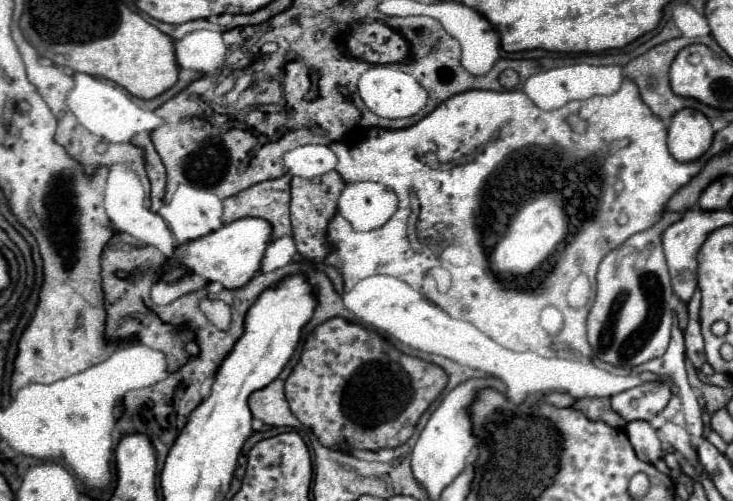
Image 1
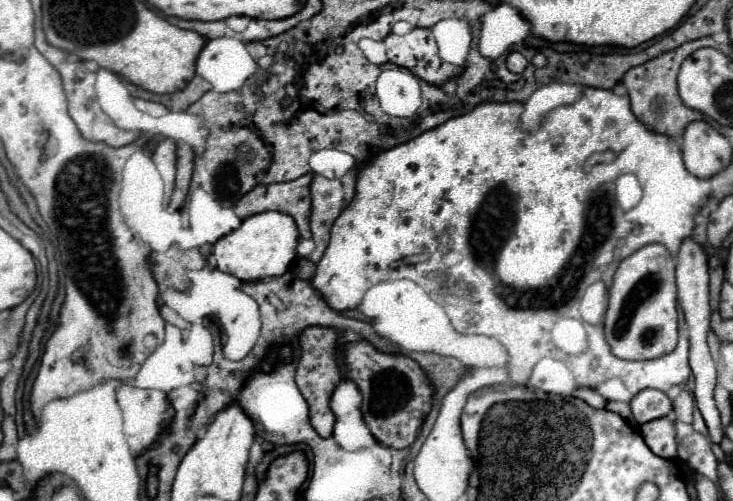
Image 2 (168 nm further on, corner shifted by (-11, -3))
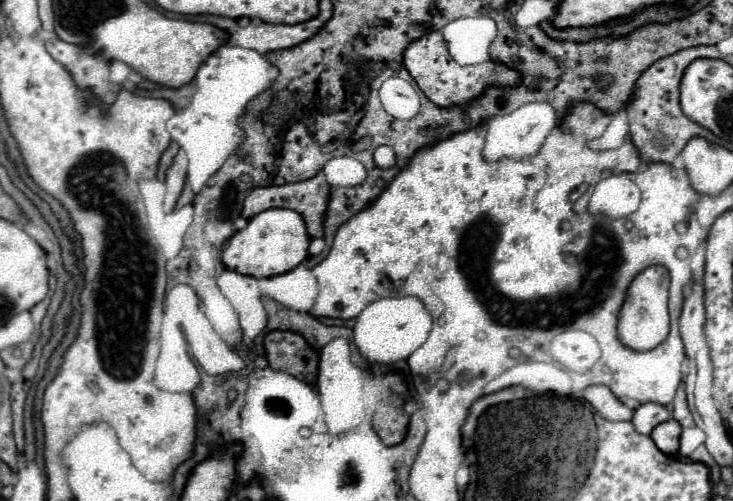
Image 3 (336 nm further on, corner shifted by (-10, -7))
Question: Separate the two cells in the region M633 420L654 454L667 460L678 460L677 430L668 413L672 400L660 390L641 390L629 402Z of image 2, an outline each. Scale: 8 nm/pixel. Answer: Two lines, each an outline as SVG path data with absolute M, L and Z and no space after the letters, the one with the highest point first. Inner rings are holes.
M655 389L641 390L634 395L629 405L638 428L651 420L668 417L672 410L672 400L664 392Z
M657 418L639 426L640 435L654 454L667 460L678 460L677 430L669 418Z

